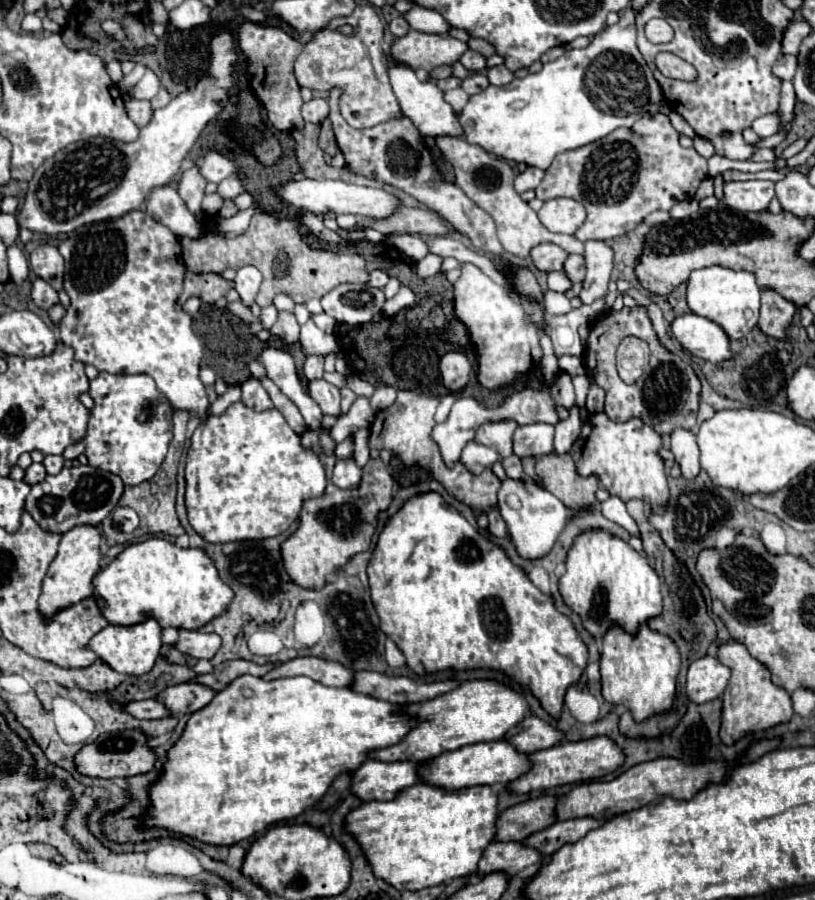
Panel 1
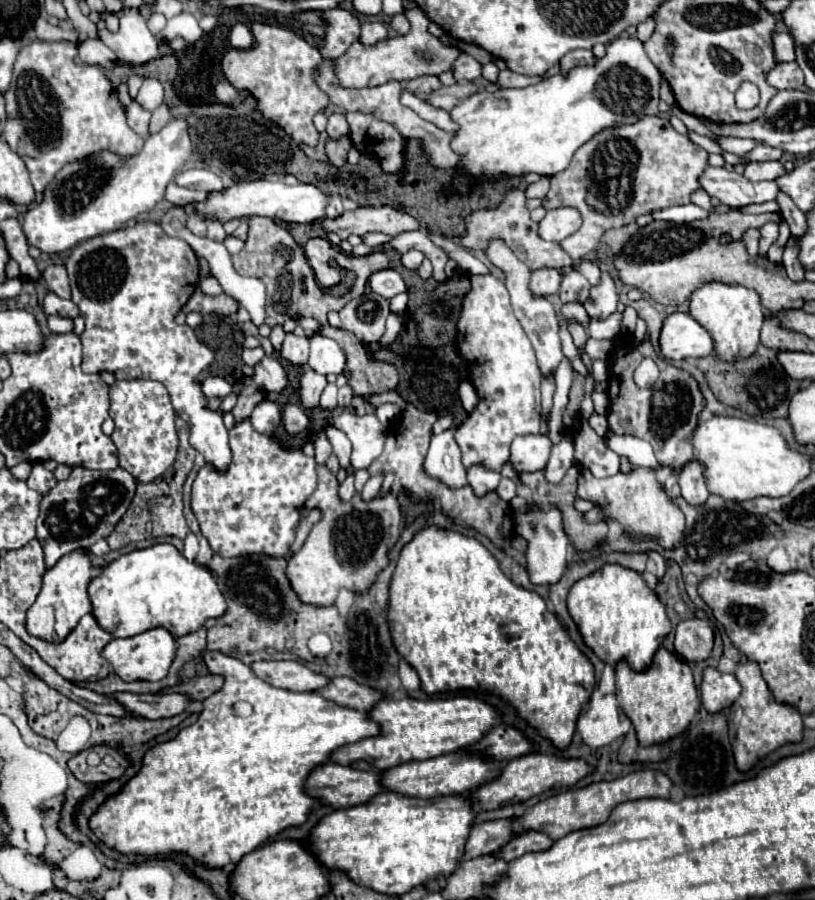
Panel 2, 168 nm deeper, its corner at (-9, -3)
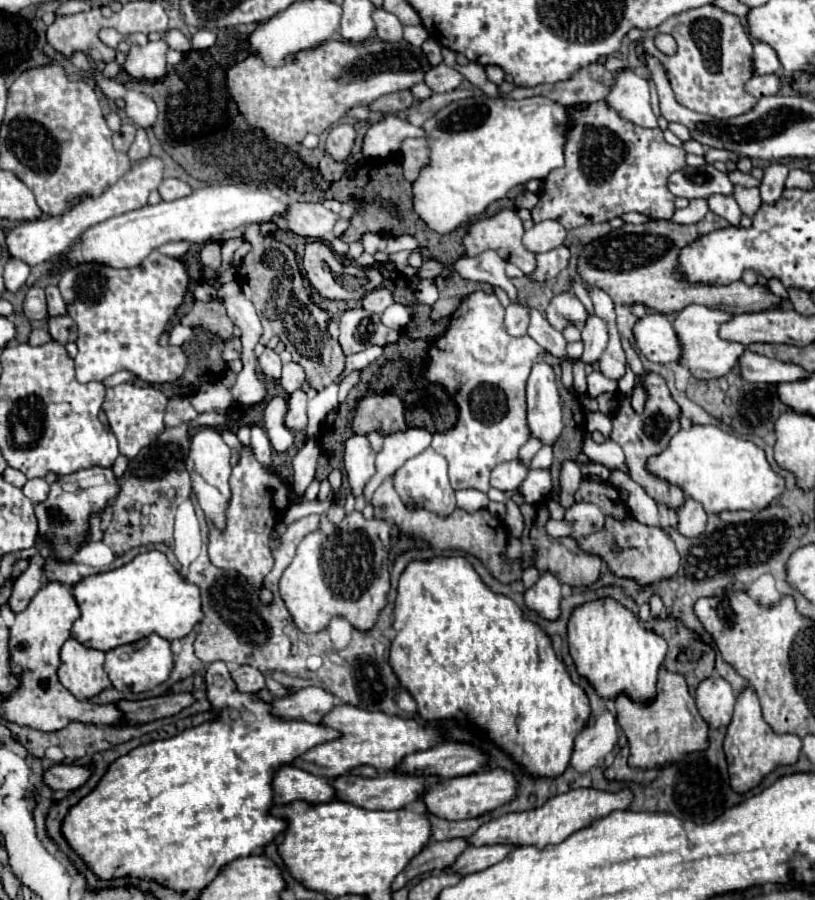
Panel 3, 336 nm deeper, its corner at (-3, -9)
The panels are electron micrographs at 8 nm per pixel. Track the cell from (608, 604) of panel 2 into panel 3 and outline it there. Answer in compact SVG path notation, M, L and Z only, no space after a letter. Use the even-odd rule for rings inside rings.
M602 597L592 603L584 603L584 607L576 607L572 611L572 619L568 621L568 643L570 643L570 655L576 663L576 669L580 675L584 675L602 697L616 697L618 693L626 693L634 701L650 701L656 695L656 673L662 665L662 659L666 655L666 641L664 637L656 635L654 631L640 625L640 619L626 609L622 603L618 603L612 597Z

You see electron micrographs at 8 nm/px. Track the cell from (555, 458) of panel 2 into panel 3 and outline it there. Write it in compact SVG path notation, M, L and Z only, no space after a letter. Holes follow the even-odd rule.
M532 469L524 483L520 485L520 493L528 503L538 503L552 491L550 469Z

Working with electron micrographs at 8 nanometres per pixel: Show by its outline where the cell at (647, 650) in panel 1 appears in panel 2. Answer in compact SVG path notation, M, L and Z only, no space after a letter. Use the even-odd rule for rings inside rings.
M664 647L654 655L654 661L646 671L636 673L626 661L616 665L616 699L632 721L642 747L666 743L668 739L684 733L700 709L698 691L688 663L674 657Z

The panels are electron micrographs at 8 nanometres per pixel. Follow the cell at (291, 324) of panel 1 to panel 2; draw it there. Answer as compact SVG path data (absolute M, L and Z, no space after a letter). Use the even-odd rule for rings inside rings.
M288 333L280 355L286 361L290 361L292 365L306 367L306 363L308 363L308 337L296 337L296 335Z

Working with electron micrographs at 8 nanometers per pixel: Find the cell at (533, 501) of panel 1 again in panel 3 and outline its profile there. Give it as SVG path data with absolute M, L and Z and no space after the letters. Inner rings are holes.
M542 571L540 579L524 593L526 605L546 619L556 619L560 615L560 599L560 581L556 575L548 575L548 571Z

